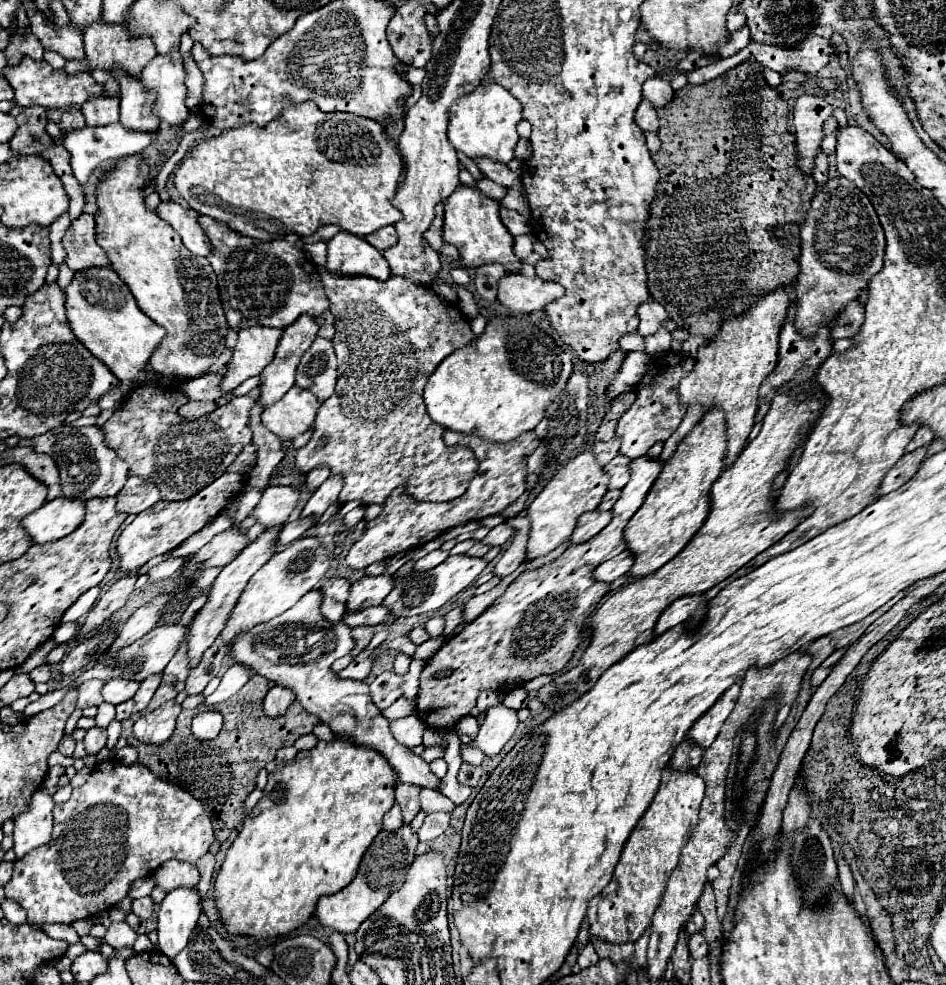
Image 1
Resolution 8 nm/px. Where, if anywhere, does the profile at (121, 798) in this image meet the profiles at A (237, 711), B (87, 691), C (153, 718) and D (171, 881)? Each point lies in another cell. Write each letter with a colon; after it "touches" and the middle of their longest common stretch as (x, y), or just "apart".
A: touches (182, 789)
B: apart
C: apart
D: touches (174, 859)

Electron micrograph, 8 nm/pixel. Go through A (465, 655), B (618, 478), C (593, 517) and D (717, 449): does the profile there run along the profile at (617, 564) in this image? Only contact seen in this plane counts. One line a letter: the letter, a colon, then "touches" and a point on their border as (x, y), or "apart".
A: touches (605, 561)
B: apart
C: apart
D: touches (633, 558)

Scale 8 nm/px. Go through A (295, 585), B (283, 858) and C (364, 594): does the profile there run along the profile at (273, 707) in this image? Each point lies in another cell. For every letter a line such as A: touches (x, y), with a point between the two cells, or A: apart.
A: apart
B: apart
C: apart

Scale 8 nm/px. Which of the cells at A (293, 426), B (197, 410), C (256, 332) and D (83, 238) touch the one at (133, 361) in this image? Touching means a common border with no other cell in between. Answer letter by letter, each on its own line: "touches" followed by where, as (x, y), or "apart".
A: apart
B: apart
C: apart
D: touches (92, 267)

